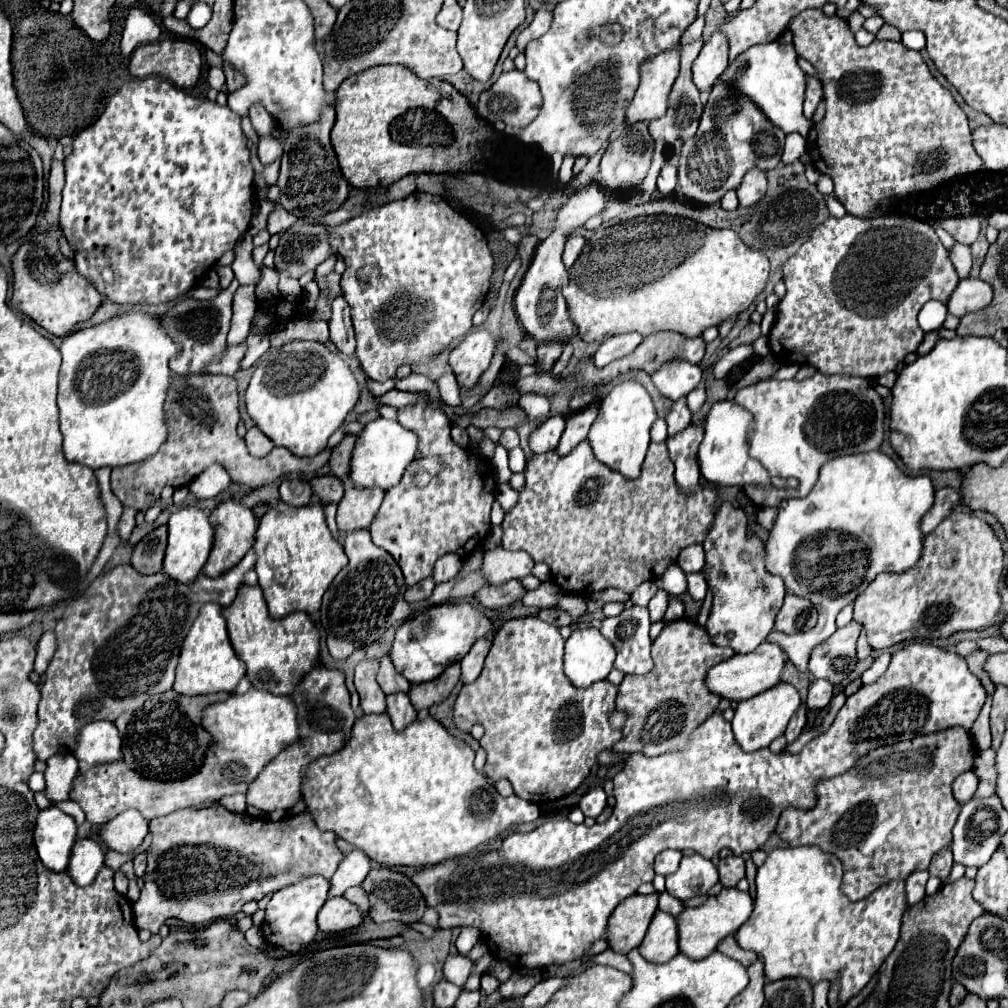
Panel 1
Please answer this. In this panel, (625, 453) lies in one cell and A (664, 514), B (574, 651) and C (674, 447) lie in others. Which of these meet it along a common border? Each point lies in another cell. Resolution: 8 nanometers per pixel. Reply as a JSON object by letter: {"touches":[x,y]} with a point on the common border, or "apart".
{"A":{"touches":[610,467]},"B":"apart","C":"apart"}

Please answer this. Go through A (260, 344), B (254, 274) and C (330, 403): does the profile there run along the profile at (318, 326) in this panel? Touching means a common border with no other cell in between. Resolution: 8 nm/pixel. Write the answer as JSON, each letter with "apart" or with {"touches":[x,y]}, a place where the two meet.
{"A":{"touches":[269,342]},"B":"apart","C":{"touches":[297,340]}}

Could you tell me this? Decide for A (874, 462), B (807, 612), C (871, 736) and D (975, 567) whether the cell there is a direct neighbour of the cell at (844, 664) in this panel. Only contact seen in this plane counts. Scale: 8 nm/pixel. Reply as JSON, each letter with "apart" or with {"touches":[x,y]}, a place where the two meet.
{"A":{"touches":[817,645]},"B":"apart","C":"apart","D":{"touches":[859,622]}}

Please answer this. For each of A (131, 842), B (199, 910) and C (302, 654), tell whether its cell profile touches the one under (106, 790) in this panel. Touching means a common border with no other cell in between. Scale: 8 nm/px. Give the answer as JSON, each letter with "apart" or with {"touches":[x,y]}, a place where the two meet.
{"A":{"touches":[126,810]},"B":{"touches":[174,811]},"C":{"touches":[269,691]}}

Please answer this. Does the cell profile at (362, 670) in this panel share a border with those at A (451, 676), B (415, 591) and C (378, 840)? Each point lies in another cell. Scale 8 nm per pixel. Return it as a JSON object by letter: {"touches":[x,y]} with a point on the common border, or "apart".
{"A":"apart","B":"apart","C":{"touches":[375,713]}}

